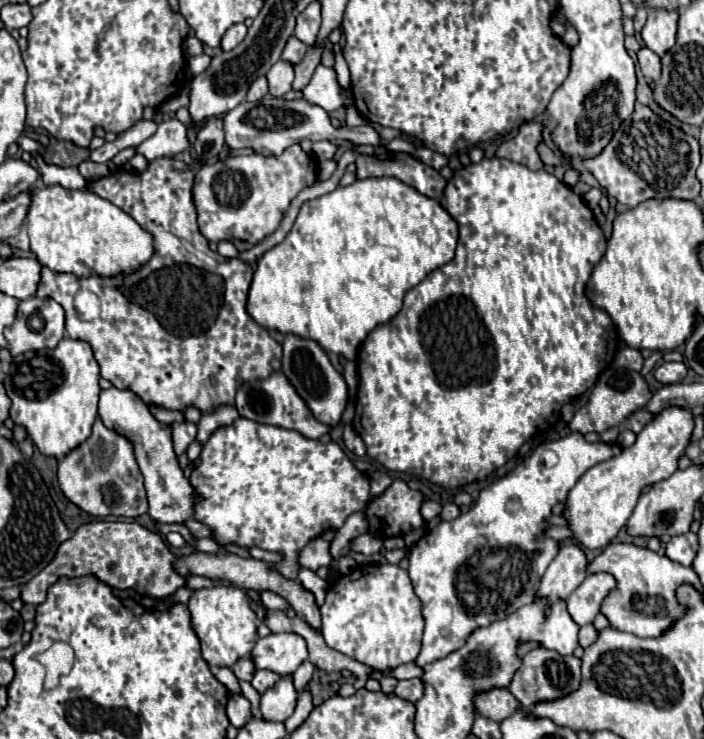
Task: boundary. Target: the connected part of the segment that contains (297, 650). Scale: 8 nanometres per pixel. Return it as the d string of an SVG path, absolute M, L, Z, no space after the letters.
M271 633L257 641L251 657L257 669L289 675L307 659L307 643L297 633Z

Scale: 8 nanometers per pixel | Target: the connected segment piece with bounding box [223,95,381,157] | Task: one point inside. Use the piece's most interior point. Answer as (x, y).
(268, 126)

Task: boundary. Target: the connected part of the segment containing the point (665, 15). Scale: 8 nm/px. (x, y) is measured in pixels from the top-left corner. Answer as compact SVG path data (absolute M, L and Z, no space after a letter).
M649 11L647 23L641 29L641 39L645 47L663 57L675 43L677 19L679 15L675 11Z

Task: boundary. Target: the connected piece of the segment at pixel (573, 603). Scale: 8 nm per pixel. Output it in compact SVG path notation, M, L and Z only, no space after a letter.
M607 573L589 575L567 599L567 611L577 625L589 625L599 613L605 595L615 587L615 579Z

